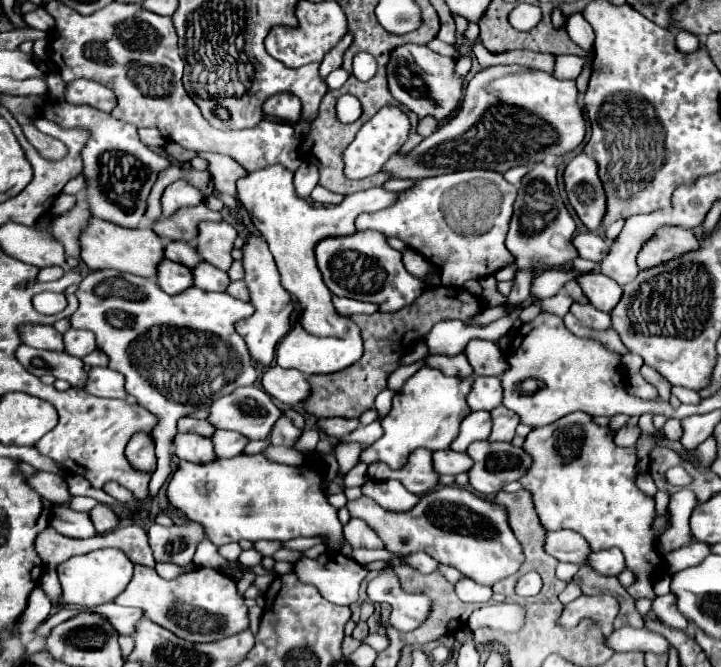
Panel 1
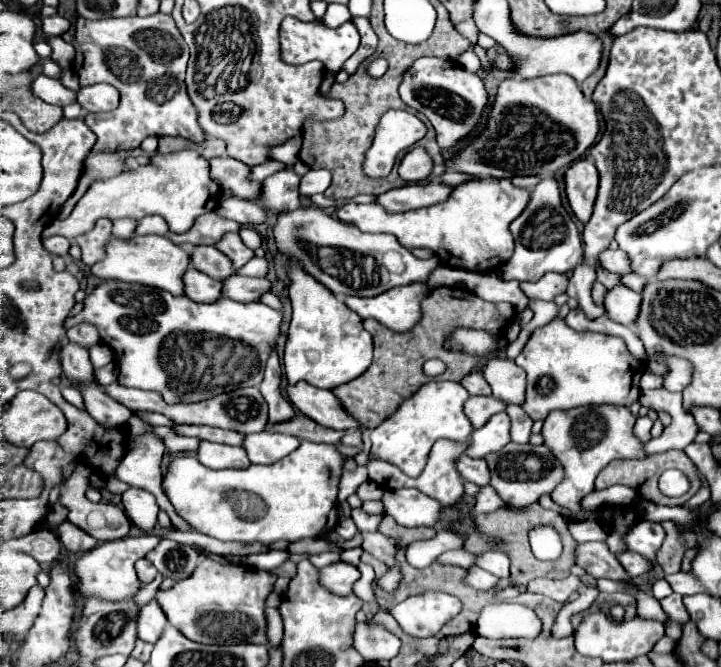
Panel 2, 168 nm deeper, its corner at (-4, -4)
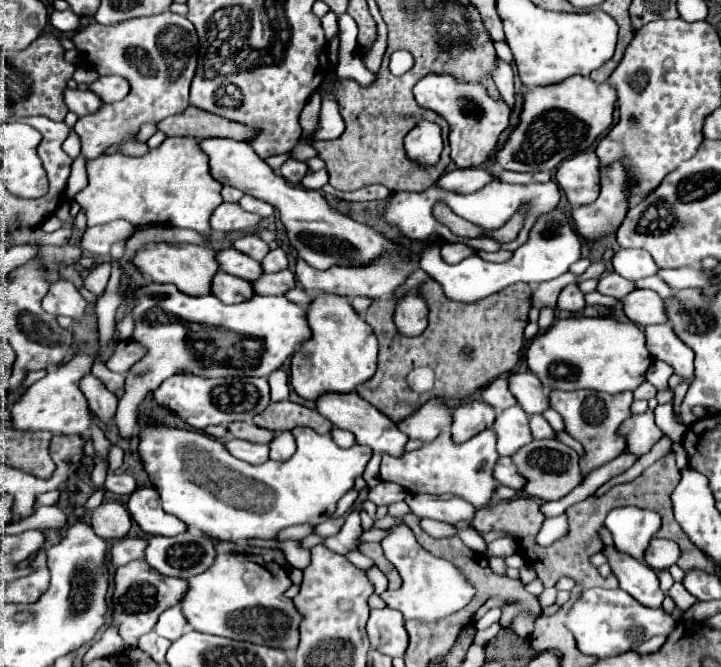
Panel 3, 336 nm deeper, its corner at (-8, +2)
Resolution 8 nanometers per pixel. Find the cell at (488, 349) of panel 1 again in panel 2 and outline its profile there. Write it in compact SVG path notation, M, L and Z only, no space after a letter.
M490 357L482 367L484 379L492 387L492 395L506 405L522 405L526 393L526 375L514 361Z

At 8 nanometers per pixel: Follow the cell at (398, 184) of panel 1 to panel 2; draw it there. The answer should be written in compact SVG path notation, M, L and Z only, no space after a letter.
M445 172L441 176L441 180L443 183L446 183L446 185L450 186L457 186L463 182L469 181L473 179L474 176L460 173L460 172Z

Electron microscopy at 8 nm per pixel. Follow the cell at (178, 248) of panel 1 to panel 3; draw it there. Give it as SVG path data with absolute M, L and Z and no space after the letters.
M234 247L220 249L216 253L216 263L220 265L220 271L226 271L226 273L230 273L234 277L240 277L240 279L246 279L246 281L254 281L262 273L258 261L254 261L252 257L236 251Z

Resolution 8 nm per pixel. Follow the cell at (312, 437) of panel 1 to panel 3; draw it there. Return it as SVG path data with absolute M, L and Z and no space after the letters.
M280 431L274 435L274 439L268 443L270 447L270 459L274 461L286 461L296 451L294 437L290 431Z

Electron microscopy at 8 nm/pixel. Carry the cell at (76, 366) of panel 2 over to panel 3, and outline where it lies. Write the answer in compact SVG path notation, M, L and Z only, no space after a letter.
M84 375L80 379L80 391L84 393L84 397L88 399L88 405L90 405L90 411L104 419L106 423L110 423L116 415L116 405L118 405L118 399L114 393L110 393L98 377L94 375Z

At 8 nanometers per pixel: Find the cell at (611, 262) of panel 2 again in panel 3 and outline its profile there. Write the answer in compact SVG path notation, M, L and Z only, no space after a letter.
M620 249L620 251L616 251L616 255L612 257L612 267L618 275L622 275L628 281L642 279L642 277L654 275L658 271L650 253L644 249Z

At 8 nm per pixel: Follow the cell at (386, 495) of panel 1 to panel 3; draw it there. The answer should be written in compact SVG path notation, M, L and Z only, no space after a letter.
M408 493L404 499L414 515L428 517L442 523L456 523L456 521L472 521L474 505L460 497L436 497L436 495L416 495Z

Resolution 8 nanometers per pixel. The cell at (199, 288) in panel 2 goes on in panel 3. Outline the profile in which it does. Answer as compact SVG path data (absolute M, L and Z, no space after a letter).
M218 271L212 279L212 295L216 295L222 303L240 303L250 299L254 291L248 281Z

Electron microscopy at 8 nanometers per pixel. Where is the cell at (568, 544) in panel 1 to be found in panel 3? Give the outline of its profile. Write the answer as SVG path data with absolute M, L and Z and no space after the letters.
M604 545L602 555L608 559L612 573L618 577L620 589L630 593L644 607L660 607L664 601L664 593L660 589L658 577L654 569L648 569L644 561L636 561L634 557L624 557L614 547Z

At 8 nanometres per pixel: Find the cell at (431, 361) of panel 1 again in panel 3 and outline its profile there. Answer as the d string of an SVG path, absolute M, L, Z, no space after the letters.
M500 375L500 377L496 377L496 381L490 381L480 391L480 395L496 411L504 411L504 409L508 409L510 405L516 403L516 399L512 397L512 393L508 391L508 375Z

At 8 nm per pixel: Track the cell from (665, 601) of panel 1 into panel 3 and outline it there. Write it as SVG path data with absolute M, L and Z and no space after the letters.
M674 583L672 589L670 589L666 595L676 603L676 607L678 607L680 611L688 611L688 609L696 603L696 597L692 597L692 595L684 589L682 583Z

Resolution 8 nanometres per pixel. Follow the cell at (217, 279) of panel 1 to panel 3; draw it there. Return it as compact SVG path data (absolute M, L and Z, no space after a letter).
M288 269L278 273L262 273L256 281L252 281L252 287L256 289L258 295L282 295L294 285L296 285L296 279Z

